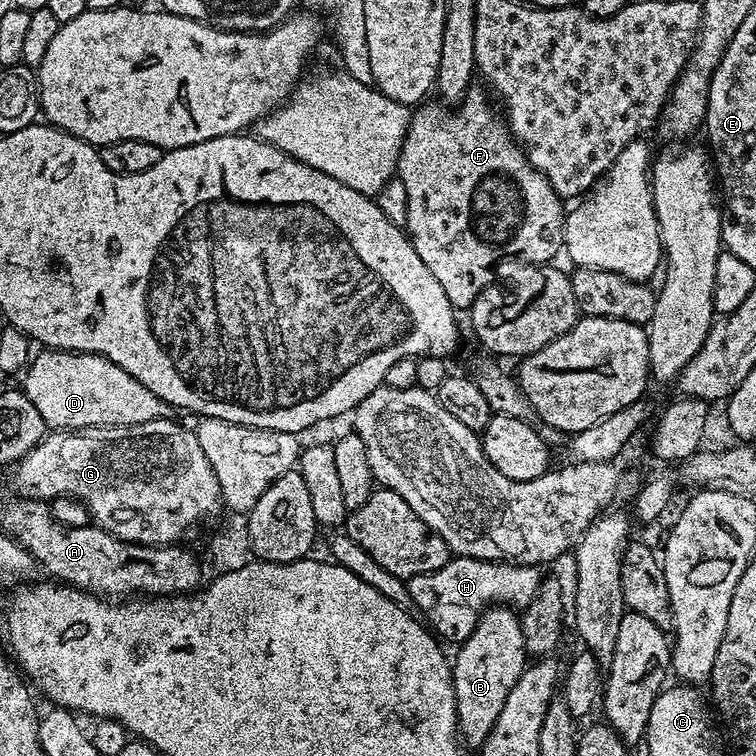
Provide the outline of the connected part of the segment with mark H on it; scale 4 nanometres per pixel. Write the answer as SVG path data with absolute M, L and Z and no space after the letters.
M453 555L442 566L433 572L407 577L406 583L410 592L410 598L414 598L416 612L426 621L427 627L441 641L453 640L453 645L460 645L474 630L476 623L480 621L480 615L493 604L496 606L511 606L516 610L523 610L530 604L542 581L542 573L539 567L530 564L513 564L511 562L497 562L495 560L479 560L469 556Z

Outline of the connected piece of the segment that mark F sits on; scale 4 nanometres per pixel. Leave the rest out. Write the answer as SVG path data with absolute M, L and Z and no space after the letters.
M476 86L470 87L468 93L464 95L464 101L453 108L440 102L435 102L436 104L421 103L411 113L406 138L402 142L402 150L396 163L398 181L400 180L401 186L404 187L403 227L412 241L418 258L422 258L422 262L426 262L426 270L430 270L430 274L434 274L434 278L438 278L442 290L446 290L446 298L450 298L452 307L457 310L470 307L483 294L484 287L491 280L494 280L494 269L501 260L515 258L525 264L547 264L555 261L556 255L561 255L564 246L566 208L565 205L560 205L563 204L562 197L552 189L546 177L532 167L532 164L528 161L528 155L524 153L523 147L514 139L507 123L501 117L500 120L496 117L495 110L488 105L487 98L477 88Z

